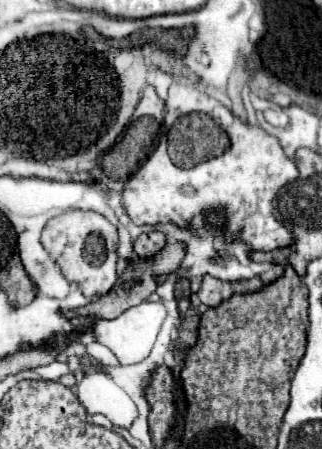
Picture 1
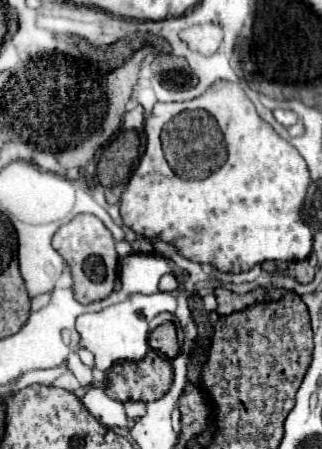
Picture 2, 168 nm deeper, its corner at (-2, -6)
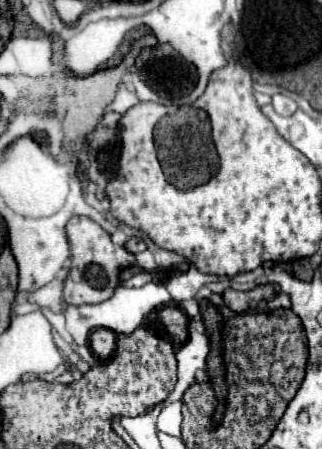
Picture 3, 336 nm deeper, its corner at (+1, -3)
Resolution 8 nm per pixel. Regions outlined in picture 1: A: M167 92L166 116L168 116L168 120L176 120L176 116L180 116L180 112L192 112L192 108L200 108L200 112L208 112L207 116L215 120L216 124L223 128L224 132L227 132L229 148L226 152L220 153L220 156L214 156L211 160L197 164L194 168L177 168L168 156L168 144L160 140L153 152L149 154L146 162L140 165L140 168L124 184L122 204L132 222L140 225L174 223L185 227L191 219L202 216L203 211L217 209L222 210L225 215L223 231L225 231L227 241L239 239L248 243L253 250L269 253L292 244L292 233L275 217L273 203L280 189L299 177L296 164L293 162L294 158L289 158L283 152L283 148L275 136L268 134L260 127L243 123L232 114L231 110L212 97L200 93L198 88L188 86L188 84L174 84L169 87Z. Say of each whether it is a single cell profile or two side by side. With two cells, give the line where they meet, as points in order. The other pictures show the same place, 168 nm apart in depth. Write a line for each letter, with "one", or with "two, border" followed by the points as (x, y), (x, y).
A: one

